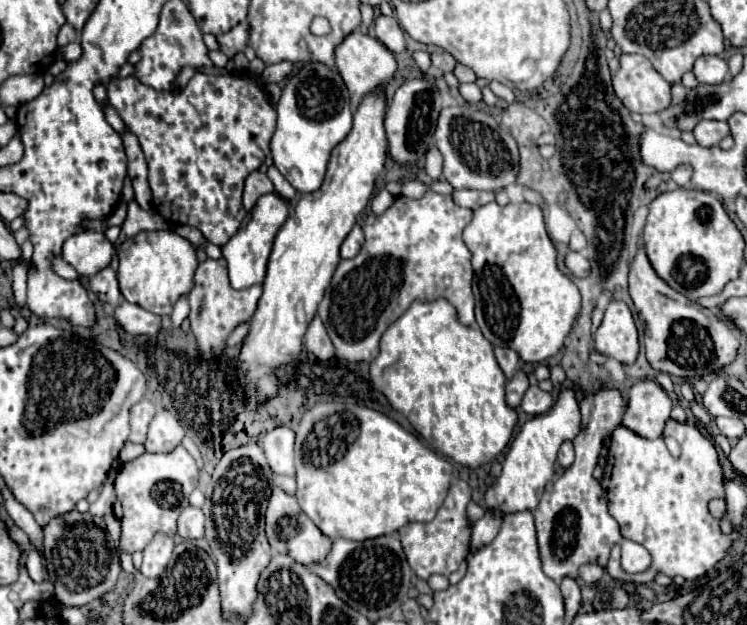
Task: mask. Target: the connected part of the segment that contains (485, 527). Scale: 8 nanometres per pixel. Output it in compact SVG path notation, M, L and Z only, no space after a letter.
M487 511L483 519L473 523L471 525L471 549L481 549L487 543L491 543L491 539L495 539L495 535L499 533L501 521L503 517L495 517L491 515L491 511Z

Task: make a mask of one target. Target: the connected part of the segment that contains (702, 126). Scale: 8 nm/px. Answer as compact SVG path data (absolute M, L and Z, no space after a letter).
M703 121L693 129L693 135L701 147L715 147L729 135L729 125L725 121Z

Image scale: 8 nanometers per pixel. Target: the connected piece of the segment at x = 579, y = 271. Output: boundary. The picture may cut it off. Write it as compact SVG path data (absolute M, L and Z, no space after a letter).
M569 251L565 255L565 267L575 275L575 277L587 277L589 275L589 263L581 253Z

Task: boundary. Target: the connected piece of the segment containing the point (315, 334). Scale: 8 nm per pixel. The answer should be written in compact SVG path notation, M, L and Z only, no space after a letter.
M315 317L305 333L305 349L309 353L313 353L317 359L321 361L329 361L335 357L335 349L333 349L333 343L321 323L319 317Z

